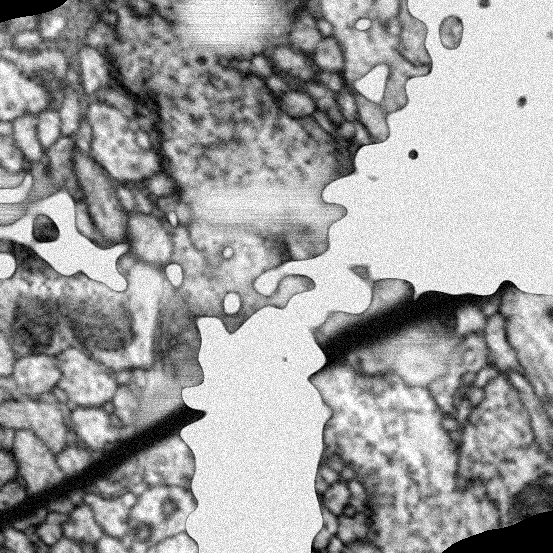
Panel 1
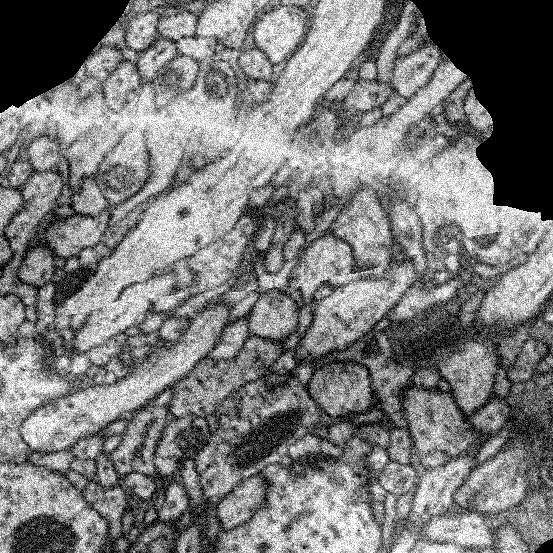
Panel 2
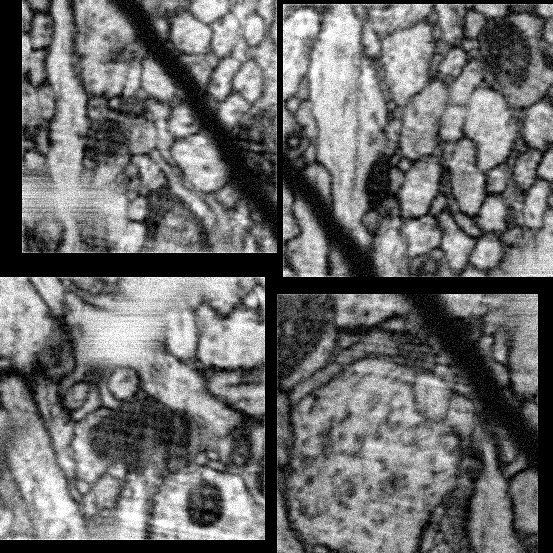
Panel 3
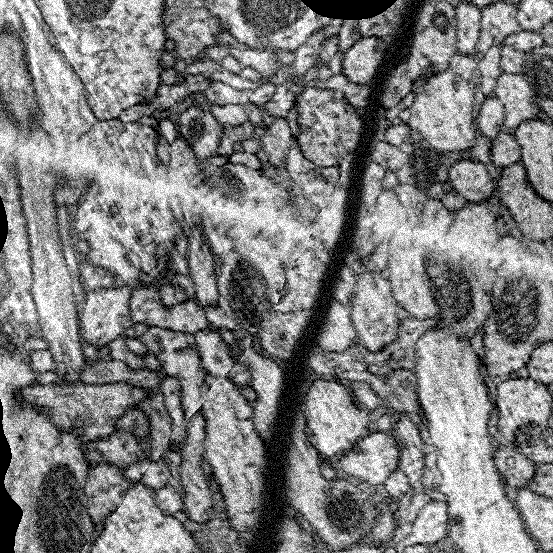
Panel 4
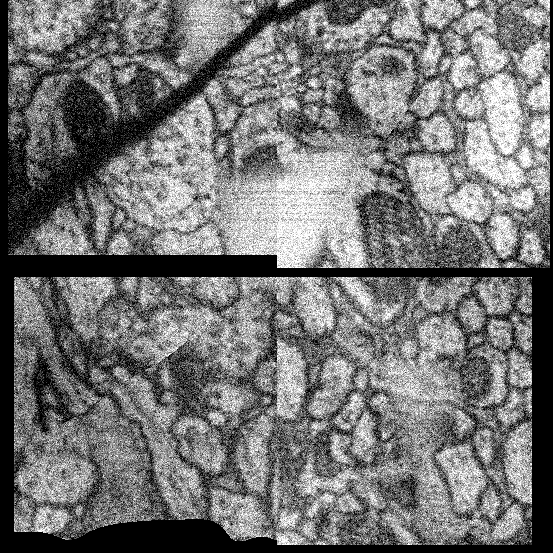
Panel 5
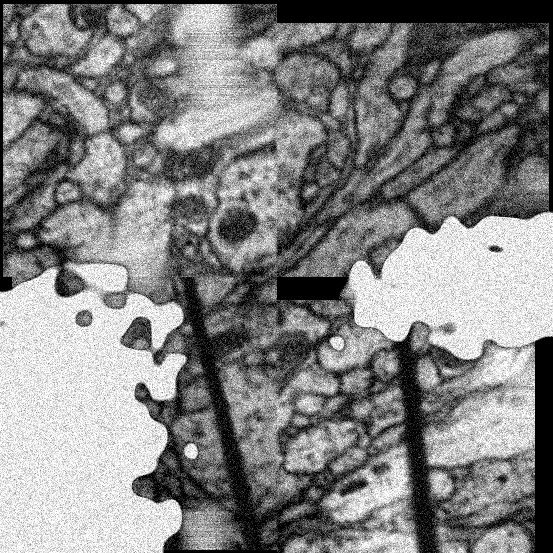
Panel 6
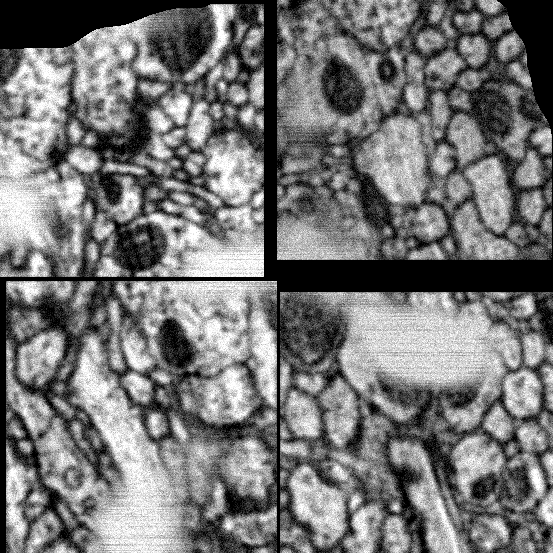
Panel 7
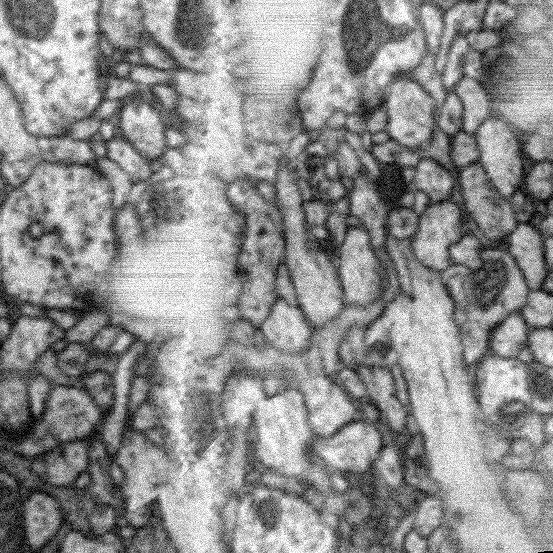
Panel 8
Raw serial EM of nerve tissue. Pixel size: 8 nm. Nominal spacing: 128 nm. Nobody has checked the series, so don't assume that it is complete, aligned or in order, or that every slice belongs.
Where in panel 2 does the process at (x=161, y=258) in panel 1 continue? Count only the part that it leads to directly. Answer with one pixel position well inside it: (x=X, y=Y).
(x=274, y=315)

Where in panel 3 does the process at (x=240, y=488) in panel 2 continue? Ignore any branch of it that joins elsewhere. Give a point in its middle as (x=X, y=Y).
(x=432, y=396)

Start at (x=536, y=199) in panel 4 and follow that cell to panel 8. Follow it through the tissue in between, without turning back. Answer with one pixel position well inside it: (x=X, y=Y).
(x=494, y=215)

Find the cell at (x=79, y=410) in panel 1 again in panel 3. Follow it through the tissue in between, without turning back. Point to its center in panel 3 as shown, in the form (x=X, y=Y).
(x=422, y=114)

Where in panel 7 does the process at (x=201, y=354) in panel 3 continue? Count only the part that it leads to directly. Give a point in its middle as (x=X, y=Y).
(x=322, y=508)

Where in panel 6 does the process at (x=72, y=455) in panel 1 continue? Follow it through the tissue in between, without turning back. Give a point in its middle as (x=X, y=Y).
(x=355, y=381)

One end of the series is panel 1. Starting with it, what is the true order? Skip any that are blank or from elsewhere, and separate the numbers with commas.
1, 5, 7, 4, 8, 2, 6, 3

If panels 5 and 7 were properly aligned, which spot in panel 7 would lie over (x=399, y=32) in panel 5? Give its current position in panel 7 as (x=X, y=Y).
(x=412, y=106)

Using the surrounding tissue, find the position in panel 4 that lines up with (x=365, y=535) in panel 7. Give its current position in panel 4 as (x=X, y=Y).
(x=391, y=461)

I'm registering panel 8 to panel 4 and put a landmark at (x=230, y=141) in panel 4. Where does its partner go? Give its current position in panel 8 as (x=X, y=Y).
(x=180, y=152)

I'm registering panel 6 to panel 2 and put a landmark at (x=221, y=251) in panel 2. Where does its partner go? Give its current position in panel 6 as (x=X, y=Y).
(x=529, y=460)

